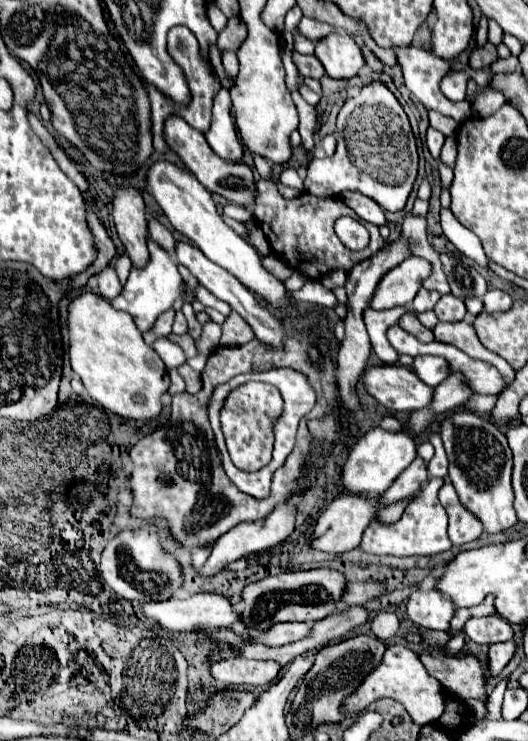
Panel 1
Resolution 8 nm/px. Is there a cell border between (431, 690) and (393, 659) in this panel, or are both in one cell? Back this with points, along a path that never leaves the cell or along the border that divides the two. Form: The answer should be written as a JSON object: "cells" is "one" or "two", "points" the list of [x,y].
{"cells":"one","points":[[419,684]]}

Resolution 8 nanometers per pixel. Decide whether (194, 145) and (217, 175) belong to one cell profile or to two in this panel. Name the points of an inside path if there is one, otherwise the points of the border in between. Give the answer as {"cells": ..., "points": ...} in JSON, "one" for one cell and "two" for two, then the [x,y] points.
{"cells":"one","points":[[203,162]]}

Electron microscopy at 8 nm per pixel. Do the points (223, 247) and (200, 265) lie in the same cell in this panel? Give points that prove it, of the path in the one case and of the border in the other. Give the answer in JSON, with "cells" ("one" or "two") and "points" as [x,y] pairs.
{"cells":"two","points":[[188,242],[196,245],[196,248],[201,249],[211,261],[224,267],[231,275],[239,279],[240,284],[245,285],[247,289],[254,293]]}

